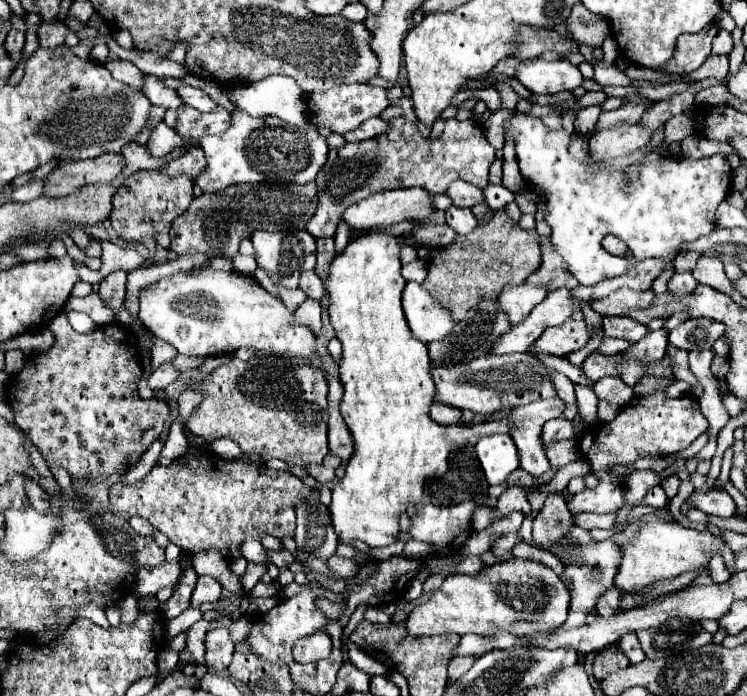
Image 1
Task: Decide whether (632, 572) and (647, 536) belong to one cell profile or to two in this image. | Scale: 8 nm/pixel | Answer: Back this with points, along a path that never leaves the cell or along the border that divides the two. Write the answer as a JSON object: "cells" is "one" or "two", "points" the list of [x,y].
{"cells":"one","points":[[634,572]]}

